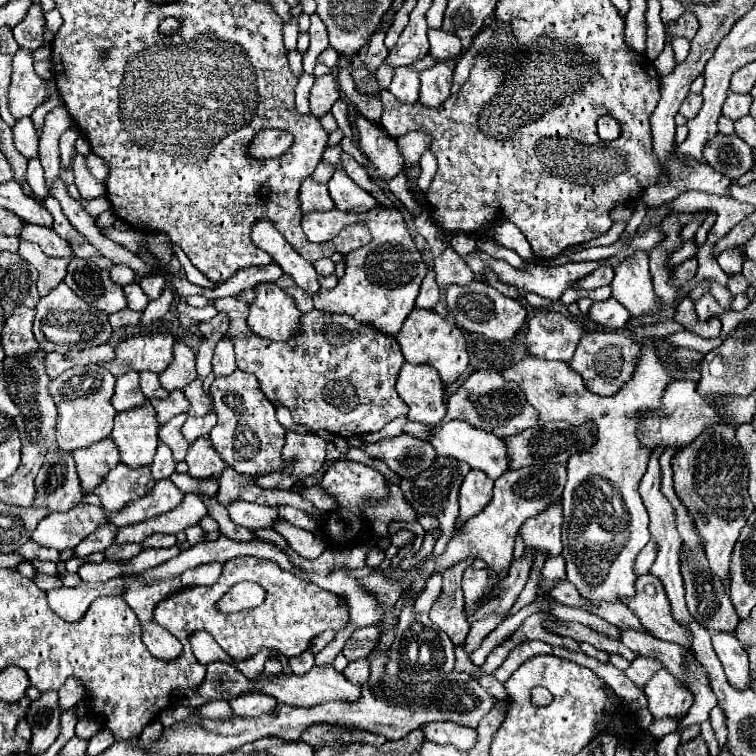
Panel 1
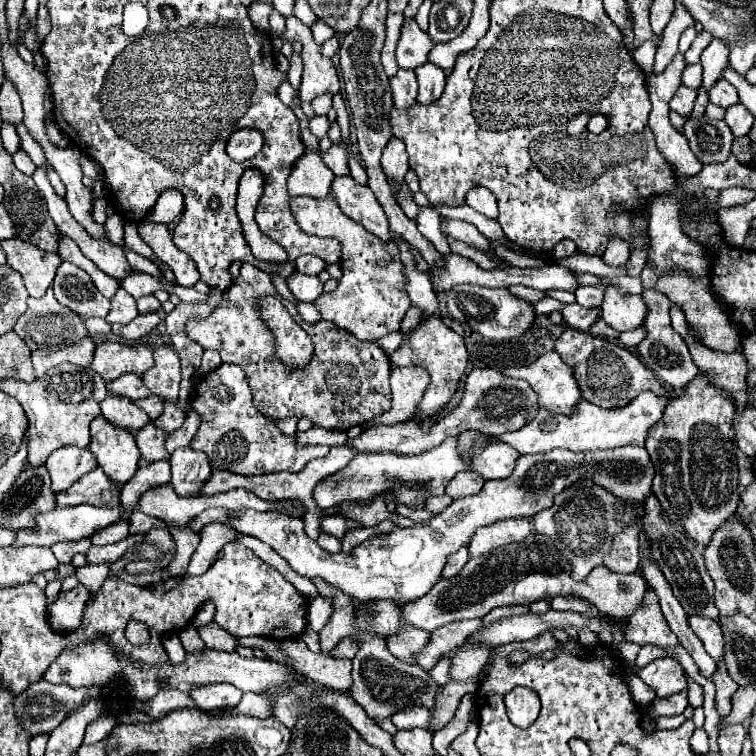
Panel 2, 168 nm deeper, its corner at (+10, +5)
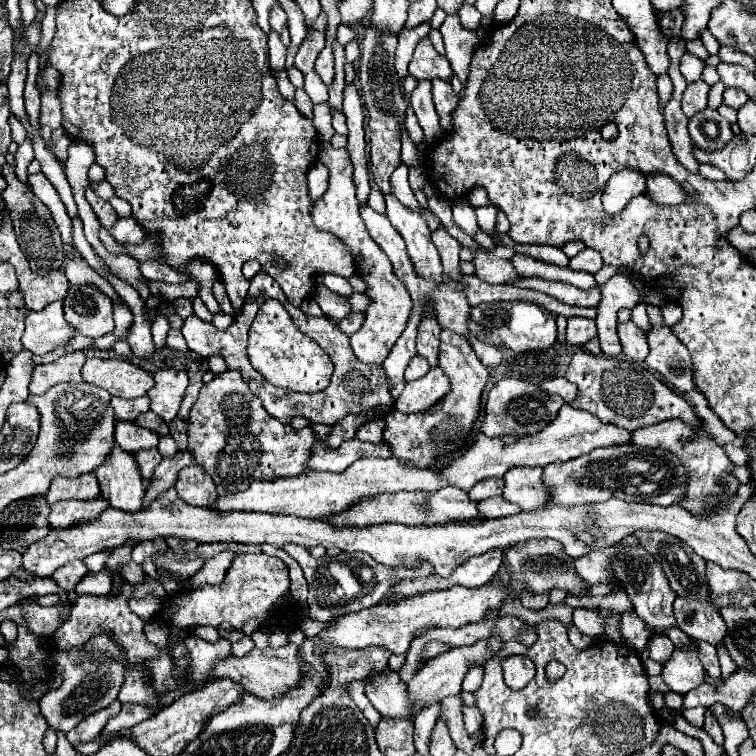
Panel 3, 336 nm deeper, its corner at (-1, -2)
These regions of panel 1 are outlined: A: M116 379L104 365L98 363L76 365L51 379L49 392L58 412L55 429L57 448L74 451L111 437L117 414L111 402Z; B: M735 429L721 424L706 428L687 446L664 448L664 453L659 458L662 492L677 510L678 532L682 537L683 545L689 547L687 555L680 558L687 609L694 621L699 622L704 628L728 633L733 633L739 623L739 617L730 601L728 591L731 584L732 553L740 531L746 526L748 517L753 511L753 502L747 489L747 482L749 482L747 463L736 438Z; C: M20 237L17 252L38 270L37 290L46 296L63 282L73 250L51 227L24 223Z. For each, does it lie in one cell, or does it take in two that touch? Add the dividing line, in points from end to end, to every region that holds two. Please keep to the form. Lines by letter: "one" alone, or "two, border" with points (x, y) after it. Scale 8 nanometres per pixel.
A: one
B: two, border (680, 447), (672, 458), (673, 490), (692, 520), (710, 572), (718, 578), (727, 590)
C: two, border (21, 241), (27, 240), (32, 242), (47, 255), (67, 257), (69, 259)

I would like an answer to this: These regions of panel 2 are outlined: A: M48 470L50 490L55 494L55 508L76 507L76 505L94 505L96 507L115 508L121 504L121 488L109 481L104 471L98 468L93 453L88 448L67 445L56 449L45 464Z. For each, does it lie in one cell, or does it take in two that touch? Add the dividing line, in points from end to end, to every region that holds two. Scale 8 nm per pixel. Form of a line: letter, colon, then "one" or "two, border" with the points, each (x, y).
A: two, border (97, 468), (82, 475), (74, 483), (55, 494)

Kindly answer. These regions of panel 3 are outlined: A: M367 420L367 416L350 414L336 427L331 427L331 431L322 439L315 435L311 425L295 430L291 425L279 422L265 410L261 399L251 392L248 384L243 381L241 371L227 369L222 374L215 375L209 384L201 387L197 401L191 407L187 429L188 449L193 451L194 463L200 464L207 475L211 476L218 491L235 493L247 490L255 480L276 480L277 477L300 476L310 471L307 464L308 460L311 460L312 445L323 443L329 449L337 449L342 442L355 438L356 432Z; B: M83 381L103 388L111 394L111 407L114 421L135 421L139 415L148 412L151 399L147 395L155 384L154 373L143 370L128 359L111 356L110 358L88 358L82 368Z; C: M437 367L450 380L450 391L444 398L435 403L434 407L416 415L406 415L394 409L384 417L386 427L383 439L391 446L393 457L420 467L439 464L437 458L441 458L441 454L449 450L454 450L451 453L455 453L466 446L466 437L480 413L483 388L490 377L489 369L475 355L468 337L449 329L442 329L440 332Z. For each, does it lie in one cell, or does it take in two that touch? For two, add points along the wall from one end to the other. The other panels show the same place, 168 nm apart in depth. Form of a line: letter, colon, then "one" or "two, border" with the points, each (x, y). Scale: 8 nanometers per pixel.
A: one
B: two, border (146, 394), (129, 398), (118, 395), (111, 397)
C: one

